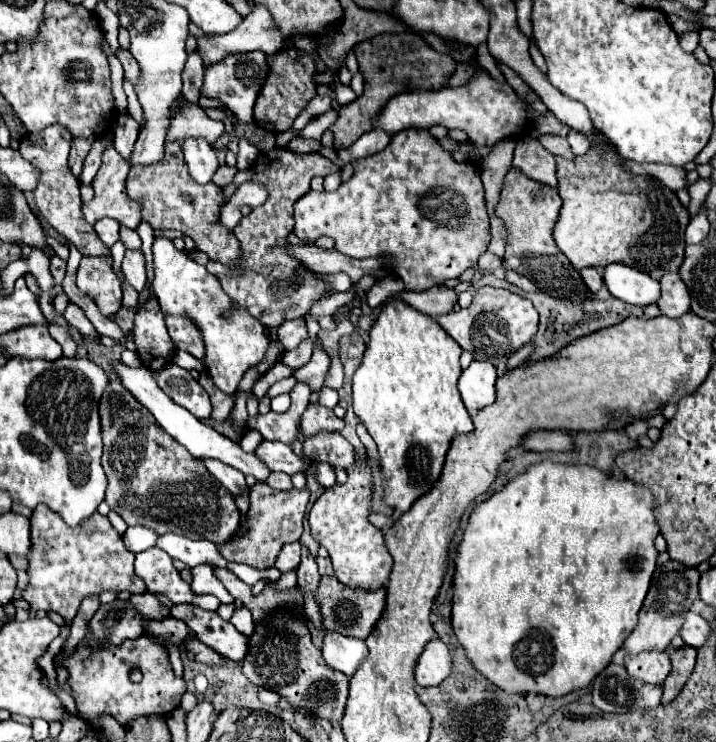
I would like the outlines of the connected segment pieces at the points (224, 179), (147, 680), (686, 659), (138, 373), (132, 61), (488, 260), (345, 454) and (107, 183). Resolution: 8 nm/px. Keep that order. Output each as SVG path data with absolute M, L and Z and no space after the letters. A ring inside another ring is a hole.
M218 168L216 174L214 174L214 178L212 178L212 182L218 184L218 186L226 186L226 184L232 182L232 178L234 178L236 172L238 172L236 168Z
M87 633L74 654L56 656L56 662L68 668L70 672L68 682L72 686L72 696L76 700L76 706L80 714L90 722L94 722L100 712L108 712L120 724L138 718L142 714L164 716L170 714L174 708L178 708L180 698L186 692L184 680L176 678L172 672L166 648L148 636L126 640L120 646L112 644L98 646L96 638ZM132 666L140 668L142 672L142 680L138 684L130 682L128 678Z
M682 646L670 654L670 662L672 662L672 670L662 684L662 690L664 690L662 704L672 702L676 694L682 690L682 686L686 684L686 680L690 678L696 662L696 650L690 646Z
M116 362L114 368L116 368L118 378L122 380L124 388L126 388L128 392L132 392L134 398L138 398L138 402L140 402L142 406L146 406L146 408L154 414L156 422L158 422L158 424L160 424L160 426L162 426L176 442L180 442L192 456L216 458L216 460L220 460L220 462L224 462L224 464L228 464L228 466L240 470L240 472L246 474L246 476L252 474L256 480L266 480L266 478L268 478L270 470L266 468L264 462L260 462L254 454L244 452L244 450L240 448L238 442L234 442L234 440L222 436L220 432L212 430L212 428L210 428L208 424L204 424L202 420L194 418L188 410L184 410L182 406L174 404L174 402L158 388L158 384L156 384L156 380L152 378L152 374L150 374L148 368L128 368L128 366L124 366L122 362Z
M118 48L116 56L118 56L118 60L120 60L122 66L124 66L124 78L126 78L132 86L136 86L138 74L140 74L140 66L138 66L136 58L134 58L126 48Z
M486 251L478 260L478 266L485 272L492 273L495 269L500 267L500 260L494 254Z
M322 432L314 438L306 438L304 454L310 456L310 460L328 462L328 464L340 466L340 468L350 468L354 464L354 448L340 434Z
M108 144L106 150L104 150L104 154L102 154L102 166L100 166L100 170L98 170L98 174L96 174L96 178L92 182L94 198L82 206L86 222L94 224L94 222L98 222L98 218L110 216L110 218L114 218L120 224L130 226L130 228L140 224L140 216L138 216L140 214L140 206L138 206L138 202L134 202L134 200L130 200L126 196L126 184L124 184L126 182L126 174L128 174L128 164L114 150L114 144Z

